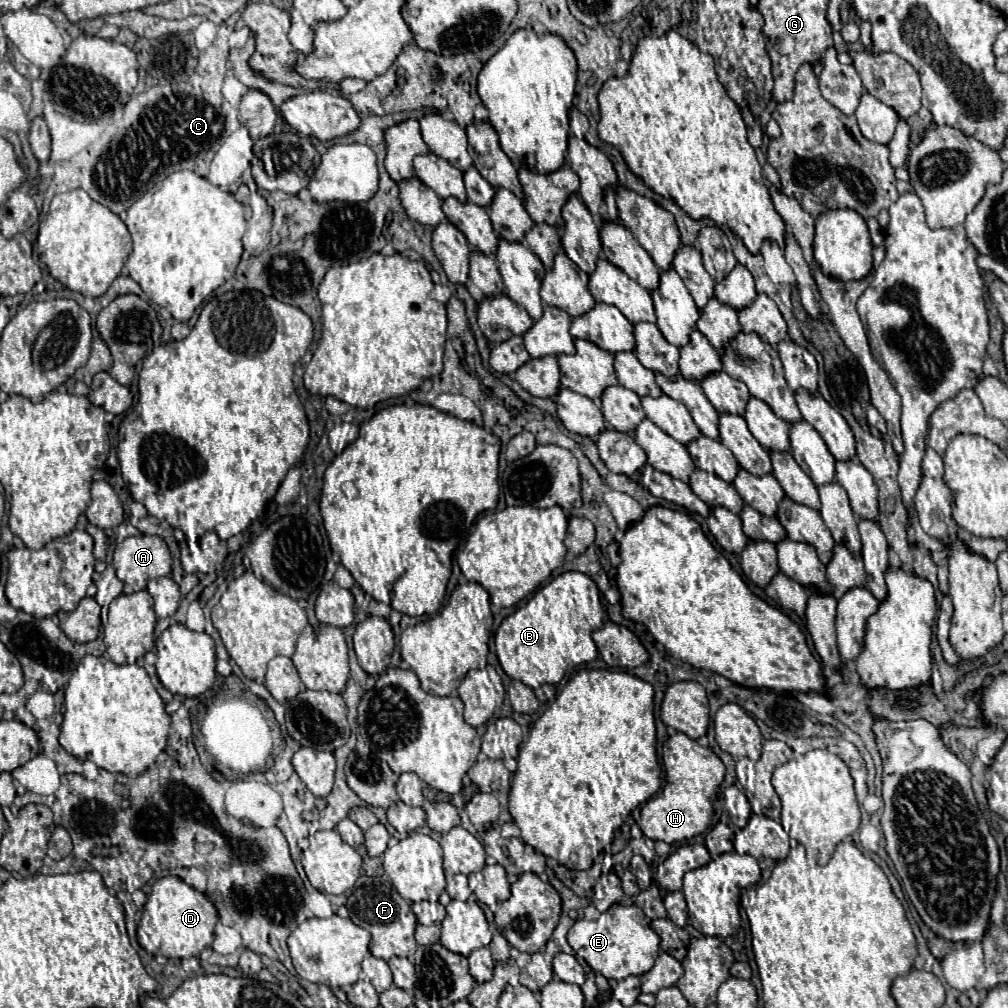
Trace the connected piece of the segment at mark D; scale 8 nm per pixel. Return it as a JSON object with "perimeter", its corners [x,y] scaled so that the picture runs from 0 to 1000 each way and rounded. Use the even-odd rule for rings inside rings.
{"perimeter":[[[177,869],[157,871],[143,897],[141,911],[137,917],[137,935],[149,946],[161,946],[165,950],[190,950],[198,948],[200,942],[210,938],[212,919],[216,905],[212,897],[196,883],[187,879]]]}

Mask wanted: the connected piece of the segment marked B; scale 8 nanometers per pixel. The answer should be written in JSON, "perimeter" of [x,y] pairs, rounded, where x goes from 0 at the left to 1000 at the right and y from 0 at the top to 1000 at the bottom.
{"perimeter":[[[560,567],[538,581],[510,609],[498,615],[492,633],[492,651],[498,665],[526,683],[554,679],[562,667],[591,653],[587,627],[599,617],[599,603],[589,575],[577,567]]]}

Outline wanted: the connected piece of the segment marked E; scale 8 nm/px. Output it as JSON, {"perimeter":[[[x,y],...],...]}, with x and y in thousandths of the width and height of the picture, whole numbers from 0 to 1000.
{"perimeter":[[[609,897],[597,905],[593,913],[573,913],[563,925],[563,935],[573,950],[579,950],[589,964],[597,966],[603,972],[619,972],[627,966],[635,968],[643,964],[655,946],[655,931],[645,921],[645,913],[637,901],[631,897]]]}

